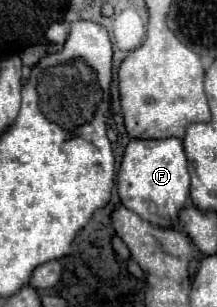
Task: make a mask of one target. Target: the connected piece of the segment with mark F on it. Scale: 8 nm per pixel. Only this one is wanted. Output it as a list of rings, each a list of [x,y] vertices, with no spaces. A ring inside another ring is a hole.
[[[131,140],[125,148],[119,168],[117,192],[125,208],[137,212],[141,218],[153,222],[155,226],[169,228],[189,196],[189,170],[183,140]]]

